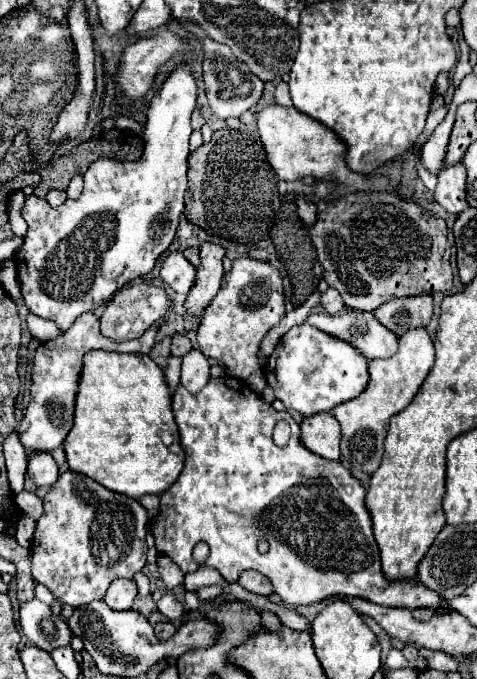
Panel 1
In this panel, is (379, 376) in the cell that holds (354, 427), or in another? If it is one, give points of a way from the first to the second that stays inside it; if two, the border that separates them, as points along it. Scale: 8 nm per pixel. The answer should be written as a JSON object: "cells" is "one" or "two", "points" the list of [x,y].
{"cells":"one","points":[[354,426]]}

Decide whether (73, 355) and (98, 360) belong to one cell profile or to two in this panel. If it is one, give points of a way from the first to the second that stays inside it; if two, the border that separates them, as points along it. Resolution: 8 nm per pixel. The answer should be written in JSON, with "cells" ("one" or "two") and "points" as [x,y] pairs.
{"cells":"two","points":[[67,435],[71,432],[74,425],[77,387],[79,387],[80,376],[83,370],[84,356],[88,352],[105,350],[108,352],[148,355]]}

